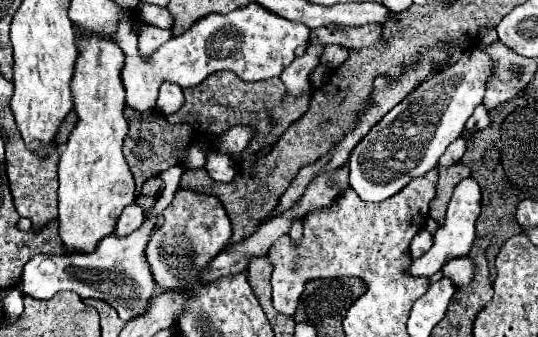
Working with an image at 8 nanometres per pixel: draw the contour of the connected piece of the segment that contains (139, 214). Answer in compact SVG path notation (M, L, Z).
M131 203L129 207L125 207L125 209L123 209L123 213L121 213L119 221L117 221L115 235L119 235L119 237L125 237L125 235L133 233L135 229L139 229L143 221L145 221L143 207L139 207L137 203Z

